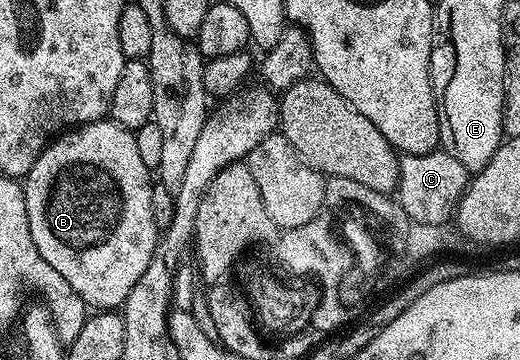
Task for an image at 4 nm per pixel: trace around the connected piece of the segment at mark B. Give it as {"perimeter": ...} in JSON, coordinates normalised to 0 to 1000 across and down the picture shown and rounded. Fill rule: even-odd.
{"perimeter":[[[212,328],[185,333],[179,344],[162,344],[142,361],[123,364],[112,383],[100,386],[71,439],[71,450],[63,450],[63,472],[56,472],[56,483],[48,492],[44,536],[56,606],[56,639],[63,650],[63,672],[71,683],[79,717],[87,717],[87,728],[94,728],[94,739],[102,739],[102,750],[110,750],[110,761],[117,761],[117,772],[125,772],[125,783],[133,783],[133,794],[140,794],[140,806],[148,806],[160,842],[177,858],[221,861],[237,847],[248,828],[248,806],[256,806],[256,794],[263,794],[263,772],[271,772],[271,761],[279,761],[279,739],[287,739],[287,728],[294,717],[302,636],[294,617],[292,508],[292,481],[279,461],[279,450],[271,450],[260,372],[246,356],[235,356]]]}

